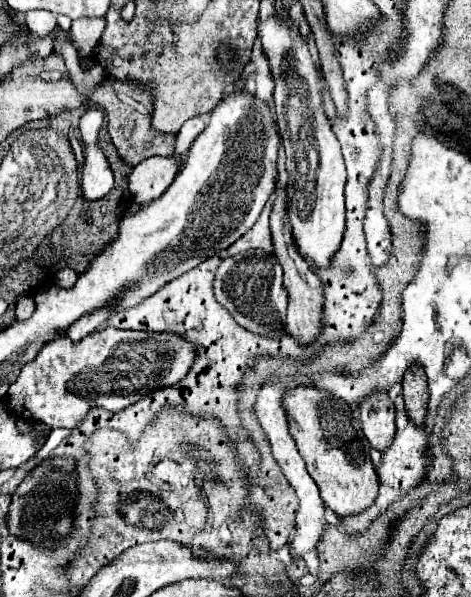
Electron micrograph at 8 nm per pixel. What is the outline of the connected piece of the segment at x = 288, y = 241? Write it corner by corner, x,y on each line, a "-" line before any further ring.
276,178
276,200
272,202
272,212
270,212
270,232
272,232
272,244
274,244
274,254
284,270
284,290
288,292
288,310
286,310
286,328
288,334
292,334
302,346
308,346
318,334
320,334
320,322
322,322
322,302
324,294
320,288
320,278
316,272
312,272
312,266
304,256
300,256
294,236
292,236
292,226
288,220
288,208
286,208
286,190

